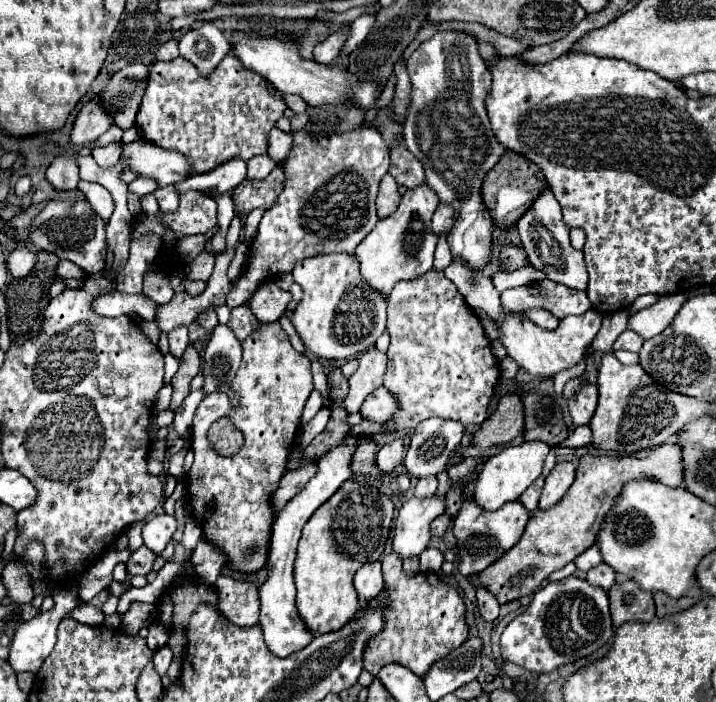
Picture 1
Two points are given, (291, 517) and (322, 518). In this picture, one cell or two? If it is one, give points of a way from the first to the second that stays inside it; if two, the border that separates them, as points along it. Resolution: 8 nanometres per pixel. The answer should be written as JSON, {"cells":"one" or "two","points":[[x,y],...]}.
{"cells":"two","points":[[295,597],[297,588],[294,580],[294,564],[304,524],[326,500],[329,500],[338,491],[338,488],[346,480],[353,477]]}

